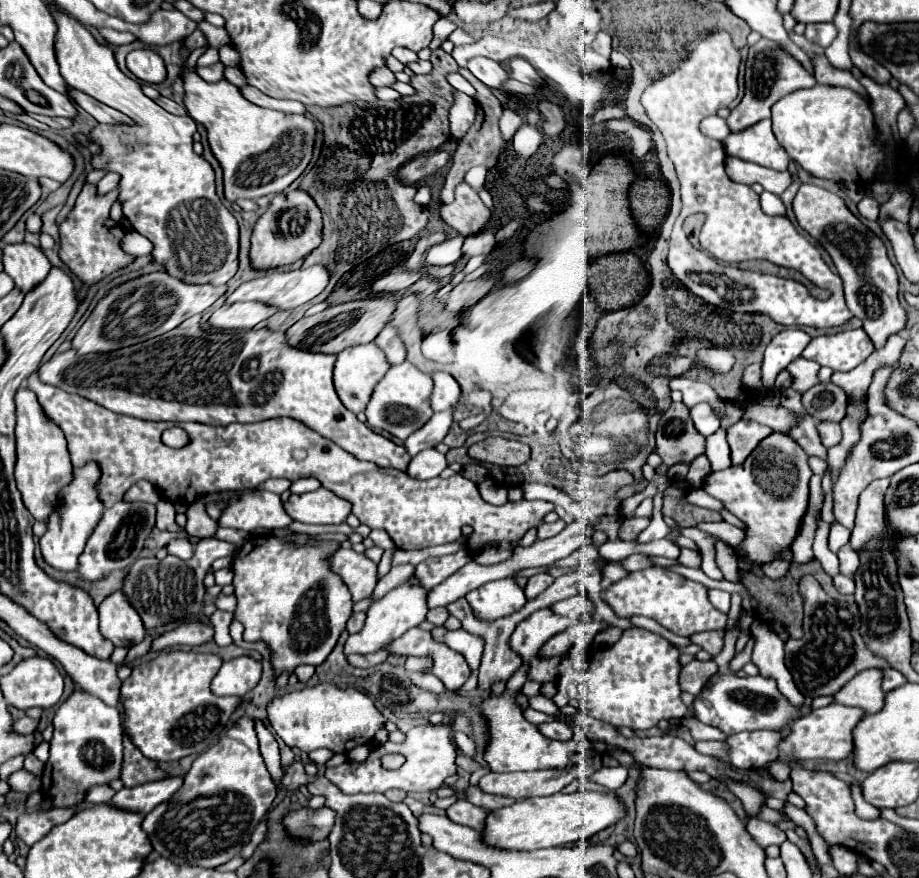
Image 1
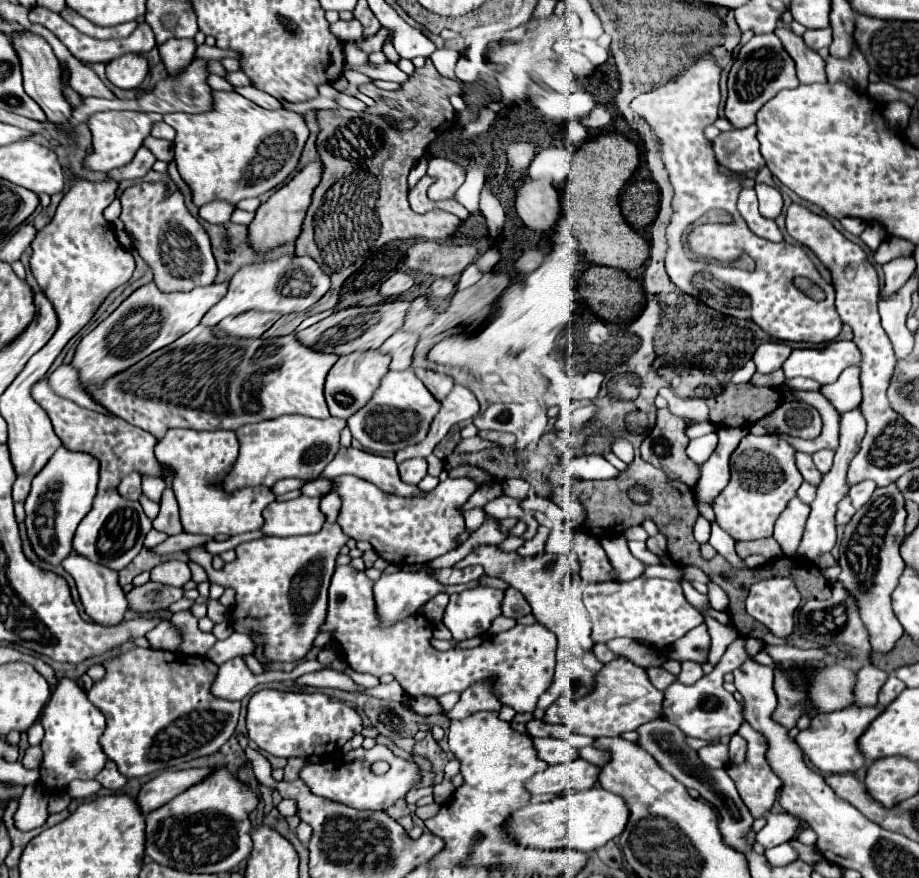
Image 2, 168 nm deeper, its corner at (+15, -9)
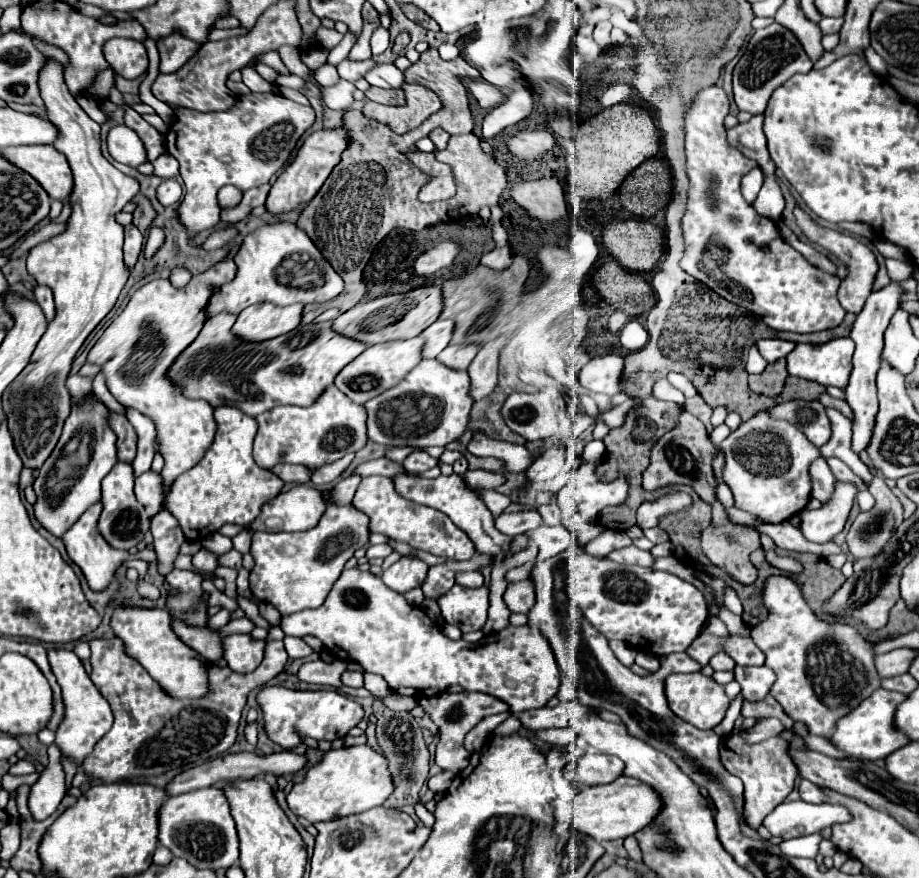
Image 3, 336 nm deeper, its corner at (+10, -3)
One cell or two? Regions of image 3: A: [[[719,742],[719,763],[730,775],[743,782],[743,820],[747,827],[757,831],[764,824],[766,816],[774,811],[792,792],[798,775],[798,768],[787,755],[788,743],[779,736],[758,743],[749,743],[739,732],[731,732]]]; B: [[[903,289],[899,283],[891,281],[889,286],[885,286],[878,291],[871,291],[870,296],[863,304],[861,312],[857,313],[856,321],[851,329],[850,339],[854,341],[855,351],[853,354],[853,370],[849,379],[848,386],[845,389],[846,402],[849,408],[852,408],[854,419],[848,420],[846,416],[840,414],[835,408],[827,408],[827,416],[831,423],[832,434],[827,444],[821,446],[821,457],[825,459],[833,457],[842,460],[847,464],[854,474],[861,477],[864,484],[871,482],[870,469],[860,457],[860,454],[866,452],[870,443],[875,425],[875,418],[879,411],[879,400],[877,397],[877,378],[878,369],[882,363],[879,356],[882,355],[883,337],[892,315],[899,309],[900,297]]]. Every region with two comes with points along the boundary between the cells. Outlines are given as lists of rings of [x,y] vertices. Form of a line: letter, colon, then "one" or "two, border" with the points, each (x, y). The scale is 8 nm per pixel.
A: one
B: two, border (852, 421), (851, 447), (859, 454)

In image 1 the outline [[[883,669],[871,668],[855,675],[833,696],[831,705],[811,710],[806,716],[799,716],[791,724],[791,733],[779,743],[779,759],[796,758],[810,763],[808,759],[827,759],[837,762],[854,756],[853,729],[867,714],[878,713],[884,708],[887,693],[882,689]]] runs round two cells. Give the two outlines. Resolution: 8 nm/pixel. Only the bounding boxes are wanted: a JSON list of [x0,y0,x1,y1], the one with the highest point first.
[[833,668,887,714],[779,702,867,763]]

